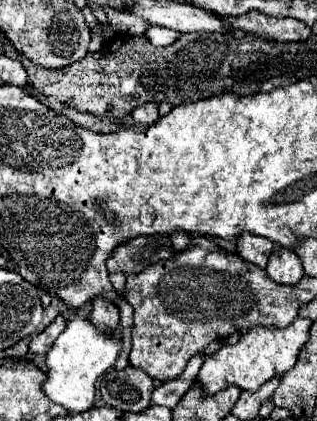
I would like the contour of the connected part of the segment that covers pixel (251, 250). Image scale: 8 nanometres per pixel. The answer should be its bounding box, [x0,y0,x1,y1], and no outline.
[234,233,274,269]

